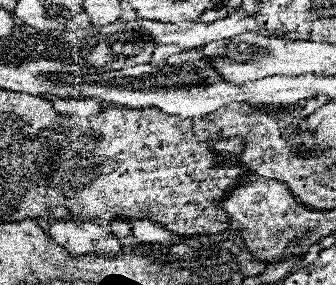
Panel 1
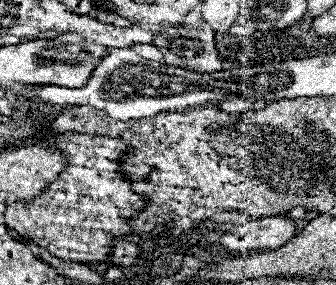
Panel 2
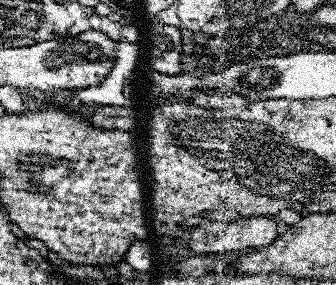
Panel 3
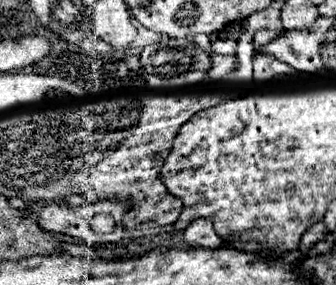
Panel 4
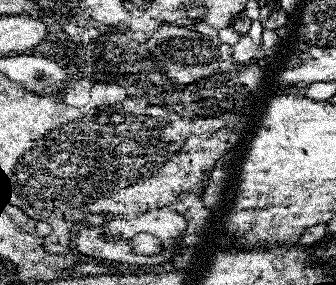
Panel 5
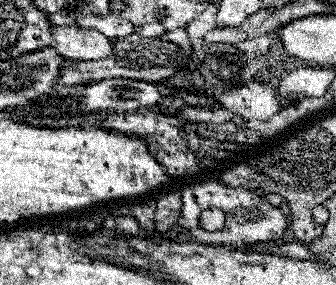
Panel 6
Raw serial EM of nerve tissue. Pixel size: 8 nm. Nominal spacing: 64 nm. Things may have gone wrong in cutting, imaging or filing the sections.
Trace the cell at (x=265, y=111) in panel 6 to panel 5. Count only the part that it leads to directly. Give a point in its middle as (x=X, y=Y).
(x=84, y=93)

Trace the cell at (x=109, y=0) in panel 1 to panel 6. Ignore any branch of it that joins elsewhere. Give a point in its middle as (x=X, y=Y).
(x=237, y=4)

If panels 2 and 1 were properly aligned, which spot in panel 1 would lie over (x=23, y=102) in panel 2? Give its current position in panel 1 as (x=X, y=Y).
(x=297, y=99)

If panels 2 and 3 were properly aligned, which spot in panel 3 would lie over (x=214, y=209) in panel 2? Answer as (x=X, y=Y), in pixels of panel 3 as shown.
(x=193, y=209)

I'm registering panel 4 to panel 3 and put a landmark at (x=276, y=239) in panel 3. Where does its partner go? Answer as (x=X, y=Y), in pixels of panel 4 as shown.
(x=38, y=221)

